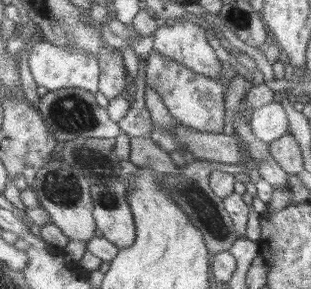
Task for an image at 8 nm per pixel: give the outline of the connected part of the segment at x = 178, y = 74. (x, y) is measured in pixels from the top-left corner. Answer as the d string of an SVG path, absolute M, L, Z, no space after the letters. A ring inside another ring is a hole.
M153 49L146 59L147 70L143 80L146 81L145 85L150 85L152 89L156 90L160 101L179 124L202 133L222 133L225 117L225 93L230 87L231 79L238 74L238 70L229 64L221 61L220 63L223 73L216 78L206 77L200 73L194 73L181 63L176 63Z

